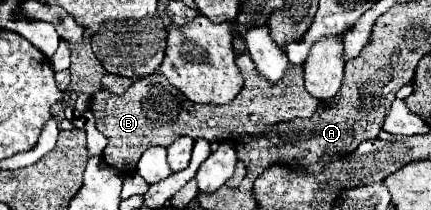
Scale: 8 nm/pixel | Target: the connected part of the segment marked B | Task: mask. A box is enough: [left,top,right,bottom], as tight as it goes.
[91,55,319,175]

